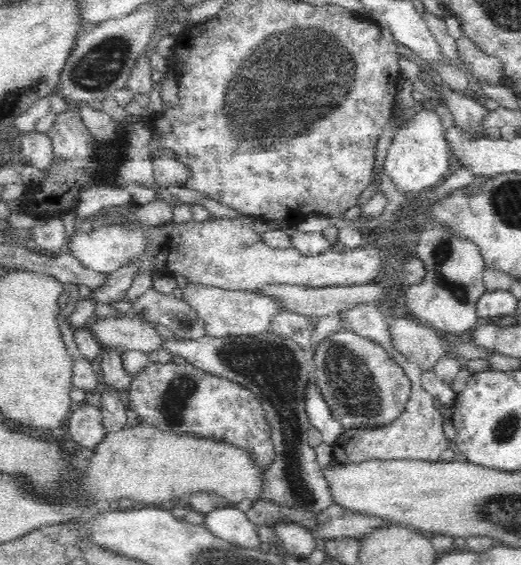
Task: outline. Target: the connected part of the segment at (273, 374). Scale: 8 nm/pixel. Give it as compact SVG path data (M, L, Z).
M269 331L257 336L229 335L223 338L211 335L198 339L162 336L160 341L160 346L171 355L178 354L196 368L237 381L259 397L259 403L269 417L269 425L273 427L271 438L276 450L275 460L263 476L265 490L261 498L275 501L285 509L294 508L317 515L334 504L327 481L315 459L315 450L308 443L311 426L304 409L304 392L307 381L315 372L316 363L294 340Z

